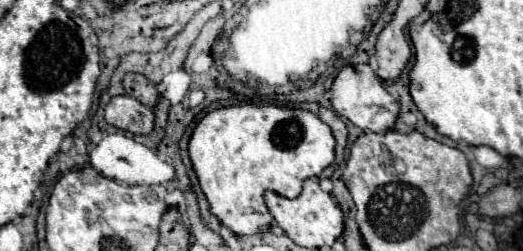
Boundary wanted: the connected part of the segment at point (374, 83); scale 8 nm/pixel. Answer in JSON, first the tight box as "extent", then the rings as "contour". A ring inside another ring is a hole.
{"extent":[331,64,399,132],"contour":[[[357,64],[357,66],[345,66],[337,74],[333,86],[331,86],[331,104],[335,112],[355,126],[363,128],[363,132],[387,132],[393,130],[395,120],[399,116],[399,102],[385,90],[383,82],[375,76],[369,64]]]}

